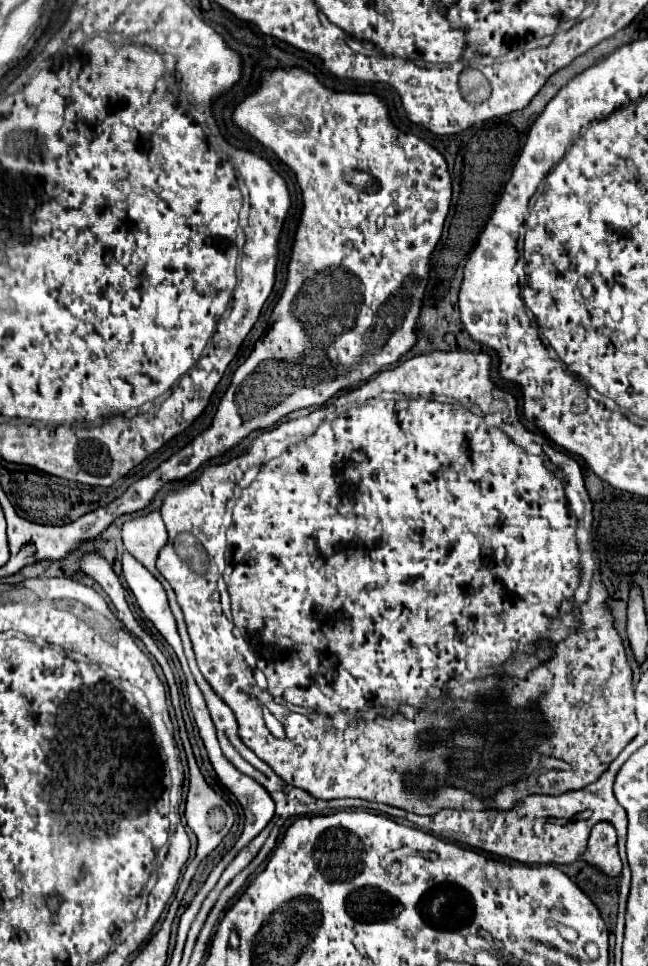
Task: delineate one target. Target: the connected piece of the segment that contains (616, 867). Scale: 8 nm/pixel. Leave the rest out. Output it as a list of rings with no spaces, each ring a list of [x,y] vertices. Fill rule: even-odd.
[[[598,822],[590,832],[590,840],[586,852],[582,854],[582,860],[600,866],[600,870],[604,870],[604,874],[608,876],[618,876],[622,870],[622,862],[618,856],[616,840],[616,828],[610,822]]]

